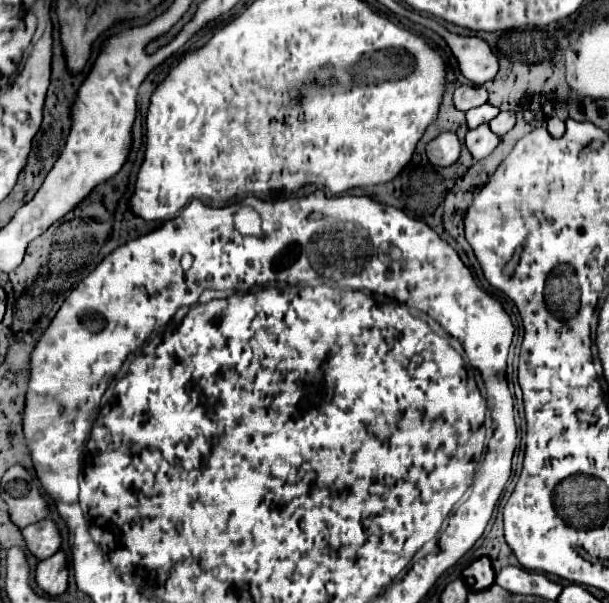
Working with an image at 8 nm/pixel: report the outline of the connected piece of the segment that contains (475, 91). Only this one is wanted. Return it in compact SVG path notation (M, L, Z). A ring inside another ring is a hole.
M458 86L454 92L454 106L458 110L470 110L488 102L488 90L482 86Z

